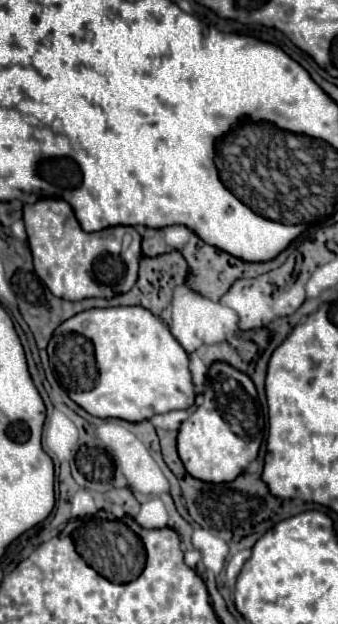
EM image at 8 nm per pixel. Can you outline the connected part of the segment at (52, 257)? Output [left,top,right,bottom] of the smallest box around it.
[23,198,141,300]

